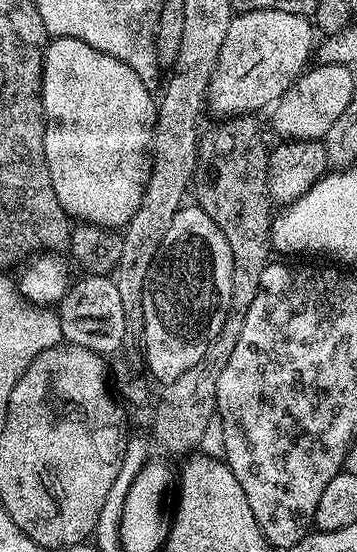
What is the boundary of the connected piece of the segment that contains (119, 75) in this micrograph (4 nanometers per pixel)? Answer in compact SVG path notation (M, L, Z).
M52 38L48 45L44 48L44 151L46 152L46 164L50 168L50 180L54 184L54 196L58 196L58 204L62 204L62 208L68 213L69 219L81 220L83 222L93 222L96 226L107 226L109 228L123 228L134 216L134 212L138 212L138 204L142 204L142 196L144 195L144 186L148 183L148 172L150 169L150 147L152 144L152 130L156 127L156 108L157 99L153 96L153 91L146 84L142 84L142 80L138 80L138 72L134 72L134 68L130 68L126 64L122 64L122 60L114 60L114 56L106 56L102 52L98 52L94 48L90 48L90 44L86 44L82 40L74 40L73 38Z

